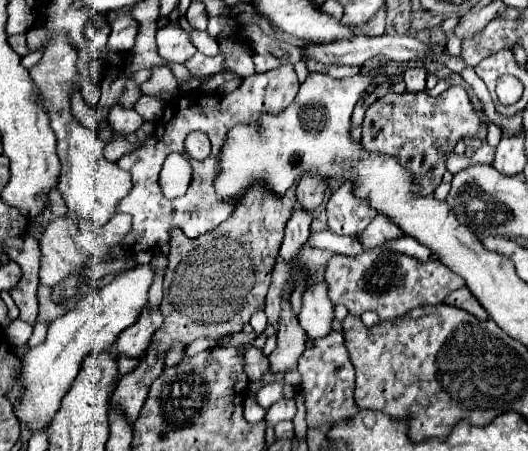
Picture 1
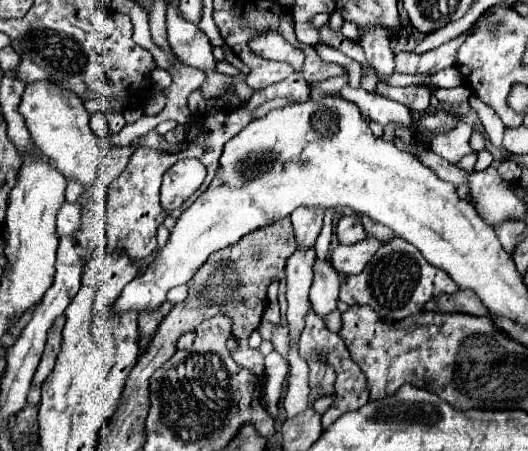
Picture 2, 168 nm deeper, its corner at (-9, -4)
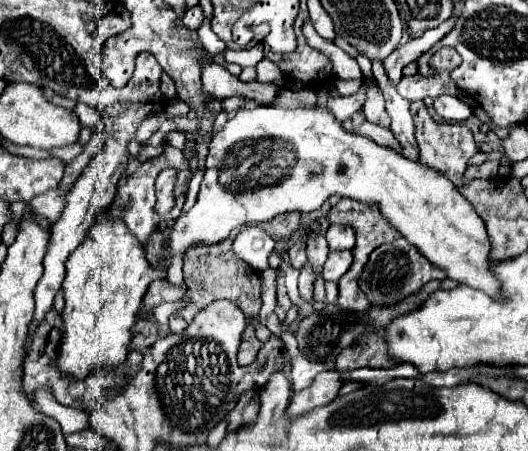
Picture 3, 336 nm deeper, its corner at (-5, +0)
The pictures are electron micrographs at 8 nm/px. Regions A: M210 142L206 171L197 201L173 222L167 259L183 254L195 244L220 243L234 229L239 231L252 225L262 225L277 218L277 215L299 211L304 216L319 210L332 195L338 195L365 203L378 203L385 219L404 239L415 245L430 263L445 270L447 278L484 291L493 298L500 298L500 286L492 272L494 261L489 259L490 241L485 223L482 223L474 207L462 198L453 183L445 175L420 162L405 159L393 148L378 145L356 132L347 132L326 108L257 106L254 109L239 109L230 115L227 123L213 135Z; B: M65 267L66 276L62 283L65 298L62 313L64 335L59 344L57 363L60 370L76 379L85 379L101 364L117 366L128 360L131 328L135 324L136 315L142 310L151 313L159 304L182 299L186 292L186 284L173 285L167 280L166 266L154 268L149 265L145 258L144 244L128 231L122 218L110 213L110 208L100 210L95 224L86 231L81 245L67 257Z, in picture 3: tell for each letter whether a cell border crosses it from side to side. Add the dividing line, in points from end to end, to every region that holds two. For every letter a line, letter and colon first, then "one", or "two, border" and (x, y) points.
A: one
B: two, border (166, 279), (153, 280), (148, 285), (142, 296), (142, 309)

